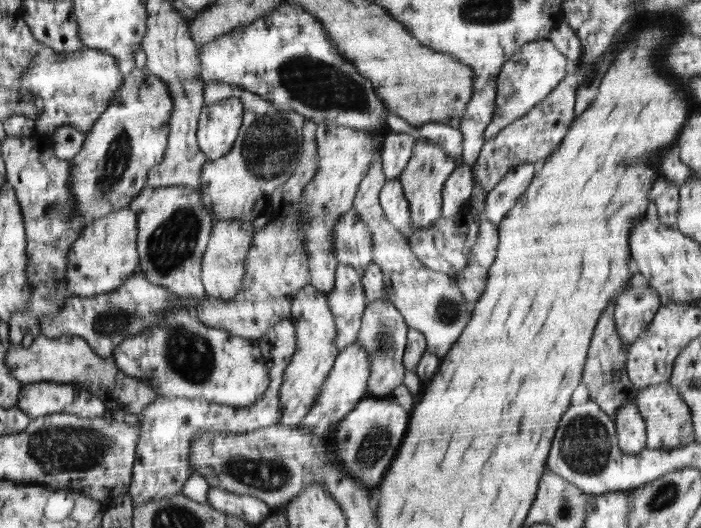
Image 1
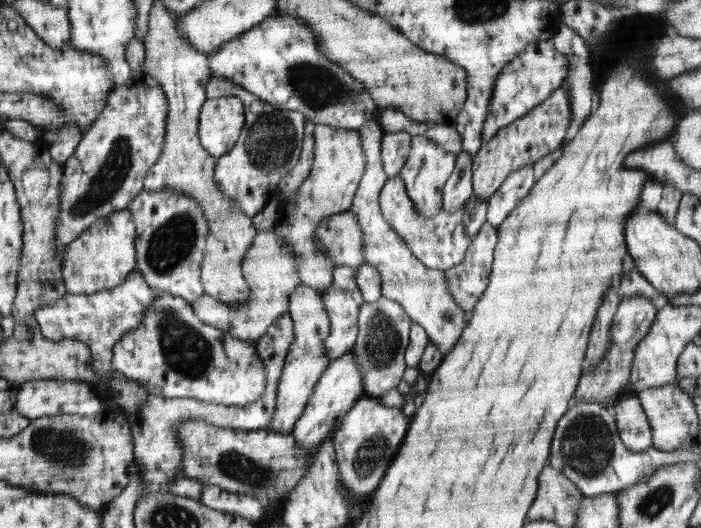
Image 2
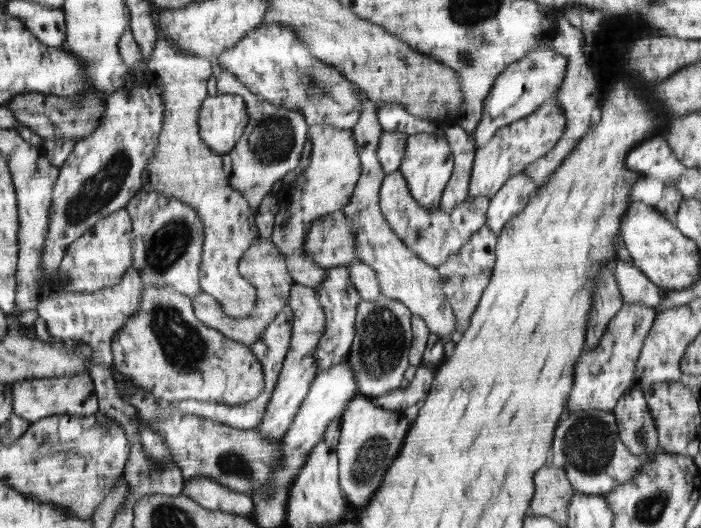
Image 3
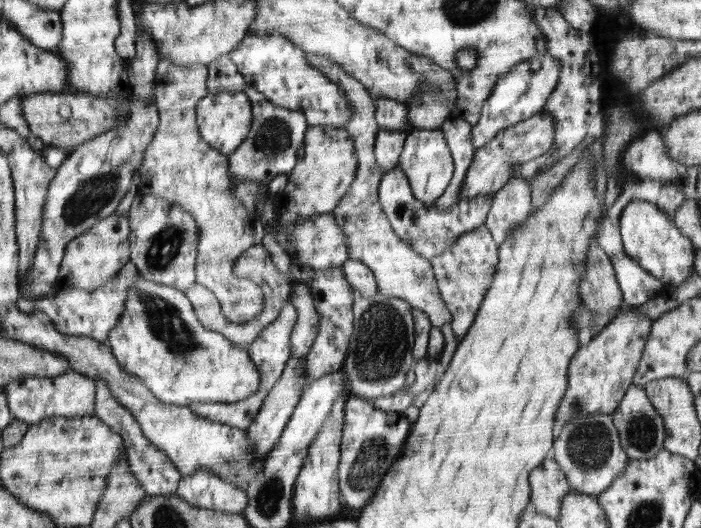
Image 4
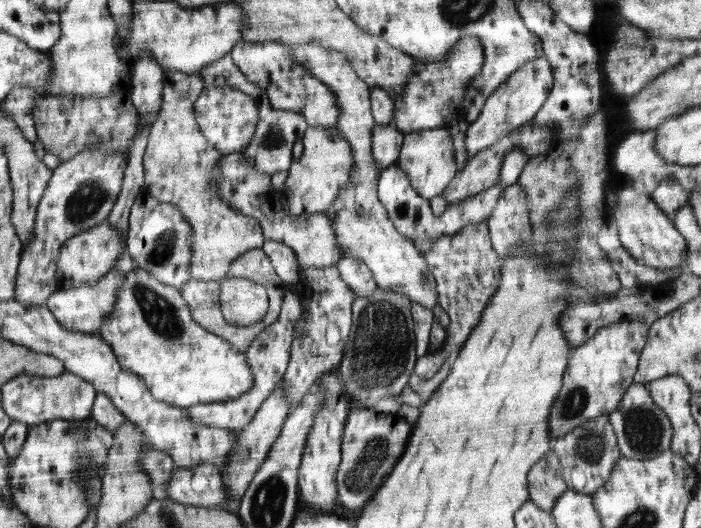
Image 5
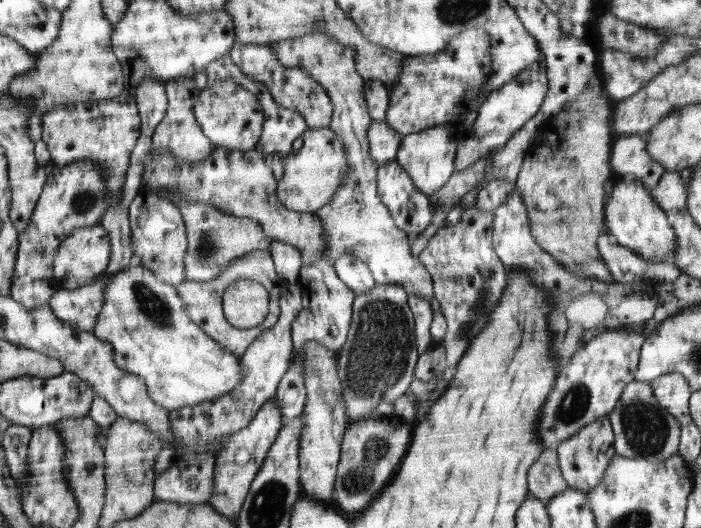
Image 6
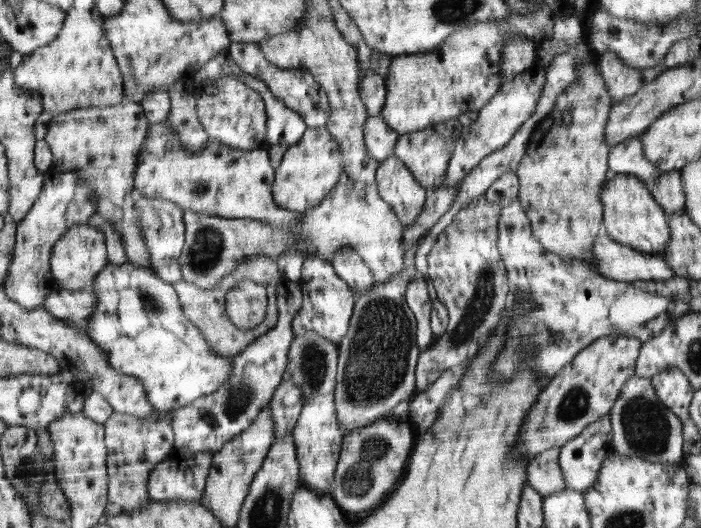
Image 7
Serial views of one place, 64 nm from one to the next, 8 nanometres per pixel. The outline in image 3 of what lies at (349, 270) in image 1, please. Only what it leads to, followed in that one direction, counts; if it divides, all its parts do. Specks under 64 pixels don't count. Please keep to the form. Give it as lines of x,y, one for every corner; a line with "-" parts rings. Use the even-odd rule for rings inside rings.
346,267
328,268
327,278
314,290
319,296
320,306
327,317
325,334
319,340
316,351
314,351
316,364
318,364
319,370
323,372
323,370
331,369
332,366
347,360
357,331
355,318
361,297
354,288
354,284
350,282
350,273

